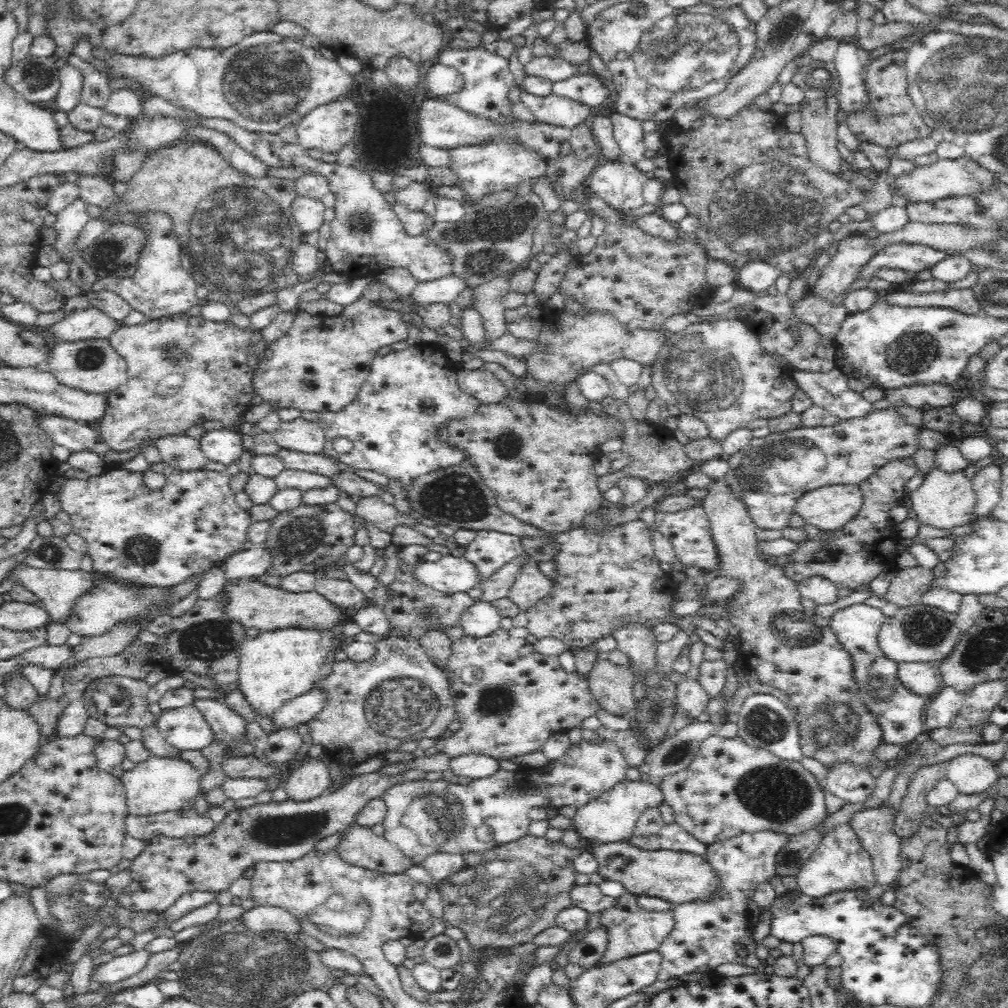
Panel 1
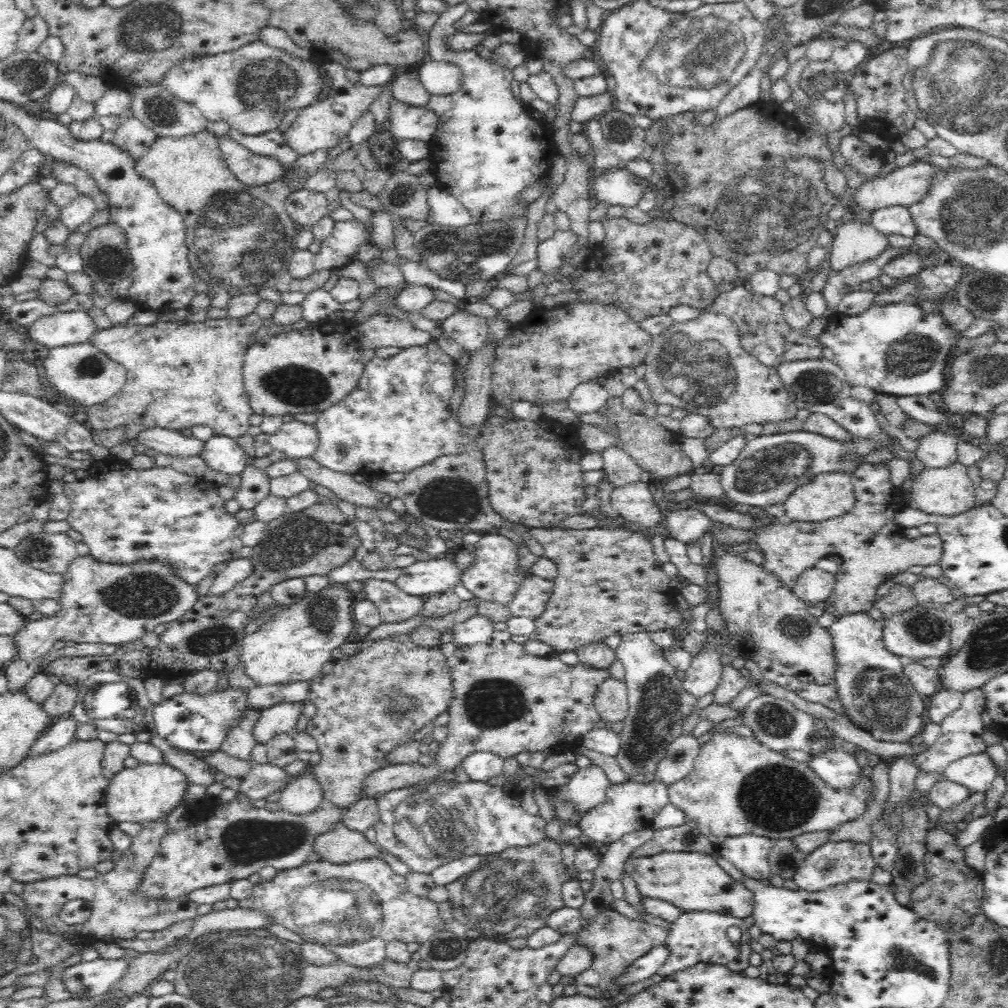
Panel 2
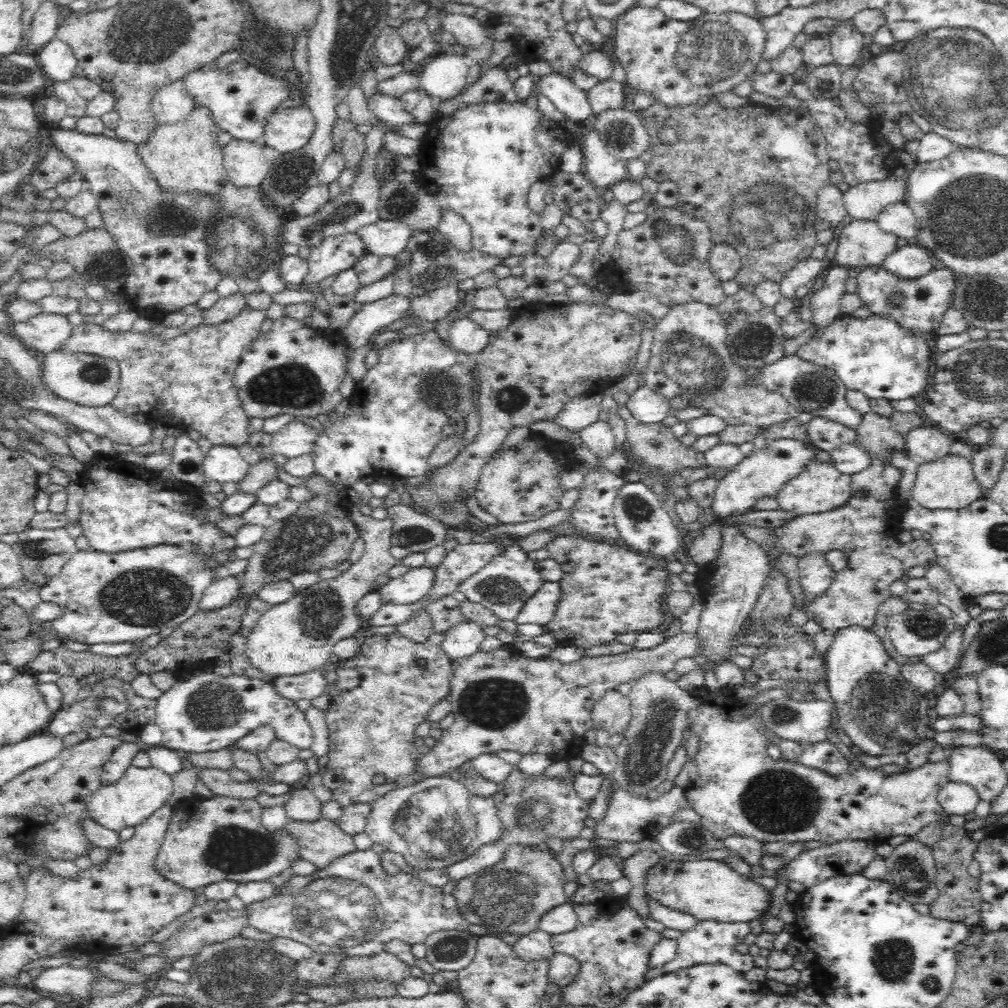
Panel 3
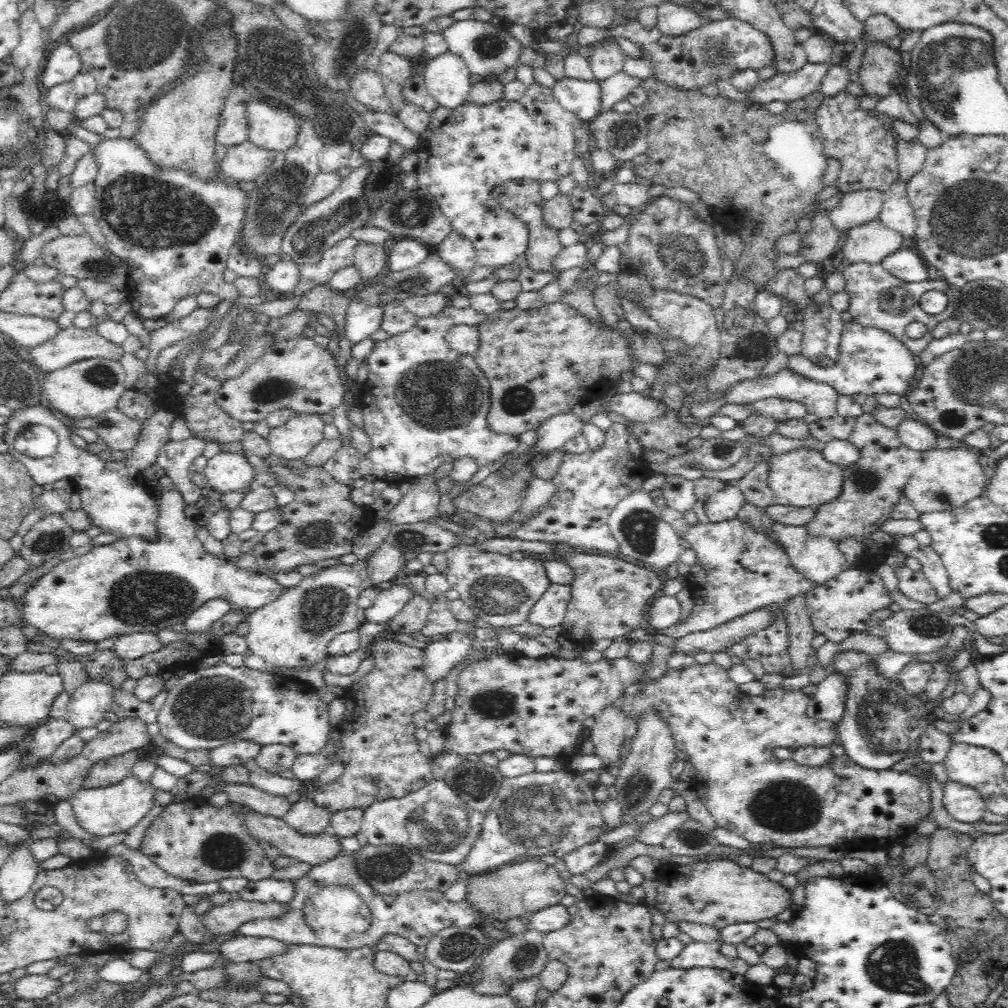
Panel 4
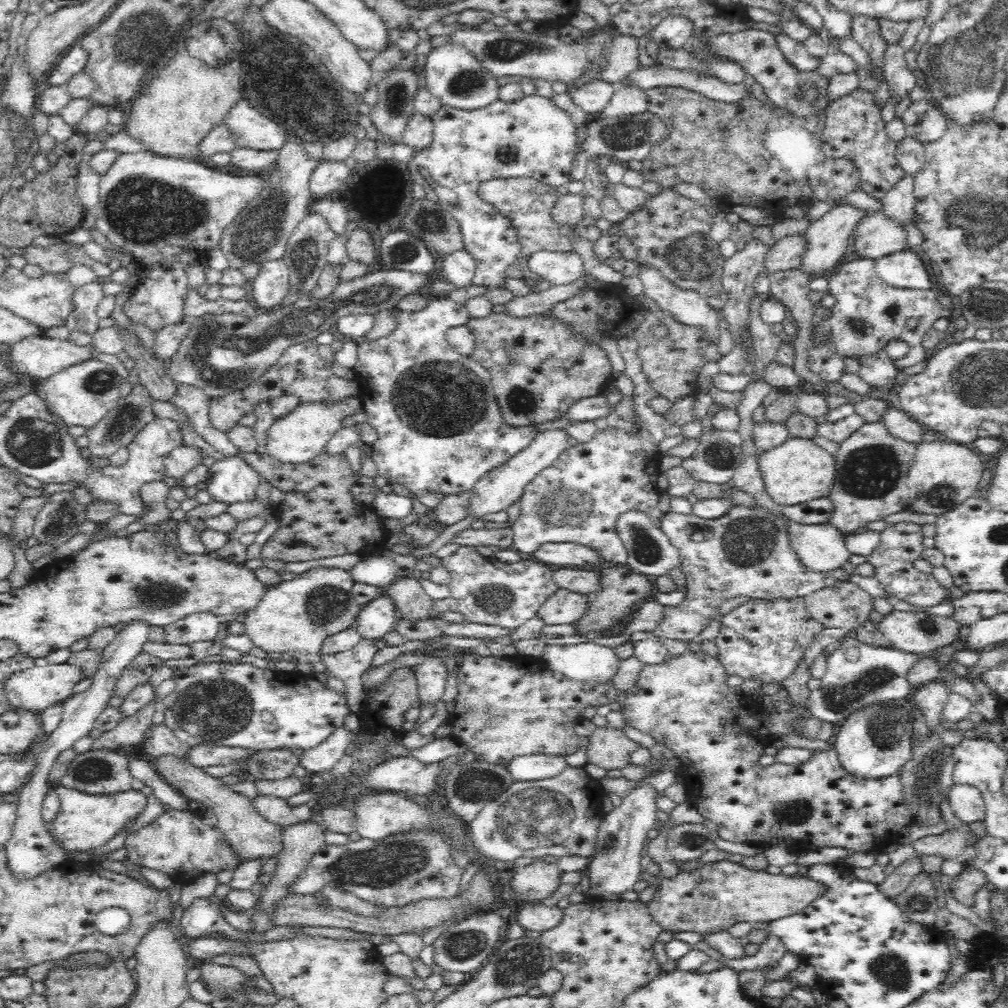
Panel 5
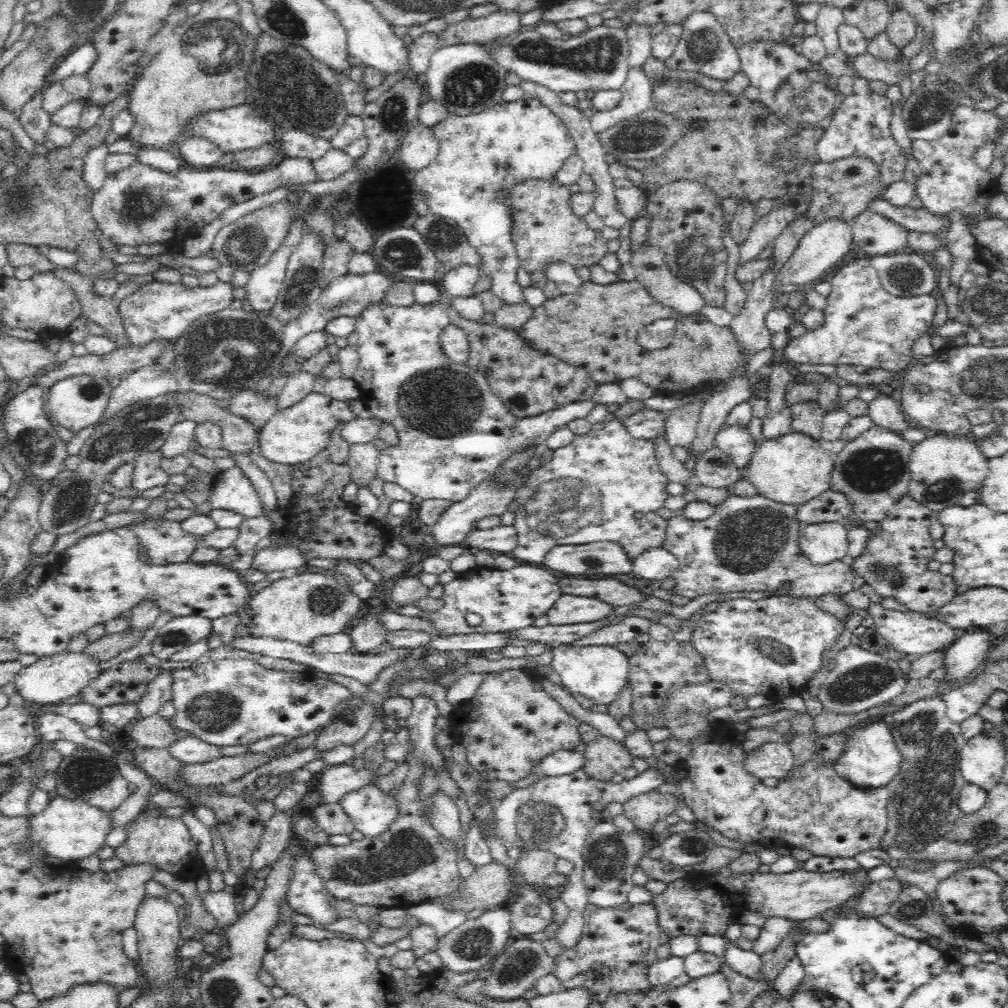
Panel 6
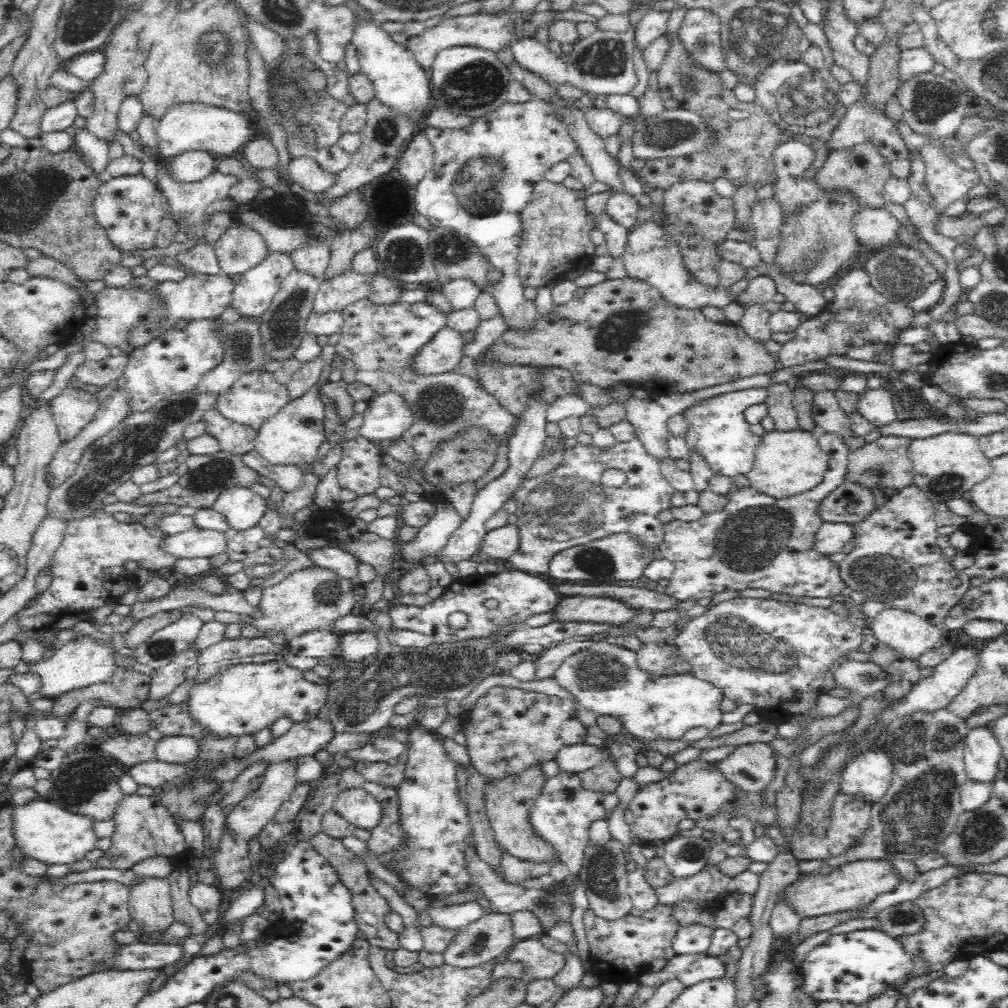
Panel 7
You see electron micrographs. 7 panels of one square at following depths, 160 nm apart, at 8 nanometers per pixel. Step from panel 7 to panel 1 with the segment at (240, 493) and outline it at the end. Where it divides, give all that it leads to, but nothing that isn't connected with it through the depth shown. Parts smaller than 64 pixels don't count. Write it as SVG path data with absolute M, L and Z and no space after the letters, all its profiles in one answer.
M224 428L212 430L201 436L199 446L206 459L228 466L238 460L245 450L241 437L240 432Z

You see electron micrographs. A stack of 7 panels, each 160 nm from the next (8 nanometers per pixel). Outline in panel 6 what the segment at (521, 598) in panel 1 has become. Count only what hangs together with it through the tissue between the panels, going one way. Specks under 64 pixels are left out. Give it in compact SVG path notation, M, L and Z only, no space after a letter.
M563 594L553 605L546 616L549 624L582 624L606 620L614 612L614 606L597 598Z

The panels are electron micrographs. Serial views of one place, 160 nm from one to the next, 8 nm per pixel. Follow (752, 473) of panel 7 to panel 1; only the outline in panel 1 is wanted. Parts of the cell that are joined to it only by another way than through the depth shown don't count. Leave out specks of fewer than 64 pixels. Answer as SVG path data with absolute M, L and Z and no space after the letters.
M826 484L804 492L794 511L806 523L820 530L838 530L858 514L862 493L858 484Z

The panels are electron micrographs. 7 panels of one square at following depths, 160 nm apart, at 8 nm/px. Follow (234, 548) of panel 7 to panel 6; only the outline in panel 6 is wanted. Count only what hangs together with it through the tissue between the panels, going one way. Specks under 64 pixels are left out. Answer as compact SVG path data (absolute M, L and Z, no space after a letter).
M266 515L243 519L236 528L236 540L232 546L238 554L252 553L262 538L273 533L273 523Z

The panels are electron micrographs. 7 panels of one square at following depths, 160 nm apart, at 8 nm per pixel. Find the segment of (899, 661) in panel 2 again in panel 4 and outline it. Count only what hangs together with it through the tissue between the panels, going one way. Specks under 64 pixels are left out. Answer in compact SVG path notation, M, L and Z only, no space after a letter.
M842 652L836 658L835 672L848 677L850 683L846 710L837 723L837 733L850 762L880 772L917 753L919 738L929 726L930 708L906 693L897 682L879 678L870 662L871 656L864 652Z

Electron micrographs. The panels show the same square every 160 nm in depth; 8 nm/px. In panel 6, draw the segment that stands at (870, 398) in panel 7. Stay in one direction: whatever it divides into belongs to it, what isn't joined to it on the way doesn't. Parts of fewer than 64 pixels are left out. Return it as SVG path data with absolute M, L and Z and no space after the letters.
M880 393L868 402L866 415L870 417L875 426L882 427L884 430L908 430L913 426L901 406L898 406L887 393Z

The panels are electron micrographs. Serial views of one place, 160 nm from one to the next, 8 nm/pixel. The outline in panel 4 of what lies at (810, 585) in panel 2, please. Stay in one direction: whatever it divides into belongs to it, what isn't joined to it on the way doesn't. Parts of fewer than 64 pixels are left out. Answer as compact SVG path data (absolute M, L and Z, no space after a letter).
M770 518L770 526L774 529L774 534L786 554L791 560L792 566L801 572L808 580L820 586L827 580L833 579L847 569L845 554L838 548L838 543L829 536L810 536L809 530L805 526L792 526L782 524Z

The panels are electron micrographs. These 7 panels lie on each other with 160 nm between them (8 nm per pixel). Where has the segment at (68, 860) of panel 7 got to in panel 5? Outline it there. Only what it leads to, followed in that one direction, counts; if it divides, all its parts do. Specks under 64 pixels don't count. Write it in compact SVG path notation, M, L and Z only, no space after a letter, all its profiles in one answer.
M58 785L51 789L60 799L60 810L58 816L50 820L47 830L52 840L68 852L87 852L90 849L100 848L118 830L122 830L122 824L141 814L148 804L148 798L143 793L132 789L114 796L93 796Z

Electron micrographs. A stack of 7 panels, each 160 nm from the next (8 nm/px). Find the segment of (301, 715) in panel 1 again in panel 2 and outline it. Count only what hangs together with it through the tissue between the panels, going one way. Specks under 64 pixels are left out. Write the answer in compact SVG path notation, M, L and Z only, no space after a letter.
M278 704L262 709L252 732L255 743L266 744L273 736L290 734L297 726L297 721L303 712L303 704Z

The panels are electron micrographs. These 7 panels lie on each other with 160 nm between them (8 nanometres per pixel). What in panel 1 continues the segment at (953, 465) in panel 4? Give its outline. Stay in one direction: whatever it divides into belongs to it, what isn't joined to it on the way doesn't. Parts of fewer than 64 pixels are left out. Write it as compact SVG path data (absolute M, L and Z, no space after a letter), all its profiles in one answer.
M930 468L923 476L921 485L910 493L907 498L913 510L916 510L919 522L934 528L954 528L962 526L973 520L975 516L974 506L976 504L975 492L971 485L971 478L964 470L958 472L944 472L938 468Z

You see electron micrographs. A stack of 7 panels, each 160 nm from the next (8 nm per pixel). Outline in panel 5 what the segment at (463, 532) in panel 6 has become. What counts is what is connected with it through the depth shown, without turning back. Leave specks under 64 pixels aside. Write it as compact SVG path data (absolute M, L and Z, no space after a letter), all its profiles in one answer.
M555 429L538 433L534 442L524 448L518 455L510 458L504 464L497 466L478 479L478 482L470 490L470 498L466 502L466 516L481 518L484 515L505 510L522 496L527 484L530 484L534 477L548 468L560 457L560 454L569 446L567 444L568 434L564 430Z

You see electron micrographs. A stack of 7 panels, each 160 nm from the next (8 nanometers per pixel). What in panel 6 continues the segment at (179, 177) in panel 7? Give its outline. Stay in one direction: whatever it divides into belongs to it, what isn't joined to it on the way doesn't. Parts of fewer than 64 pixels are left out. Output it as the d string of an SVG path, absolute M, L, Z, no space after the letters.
M184 138L176 148L180 154L179 159L184 162L184 166L201 171L219 166L219 160L223 156L222 150L208 139Z

